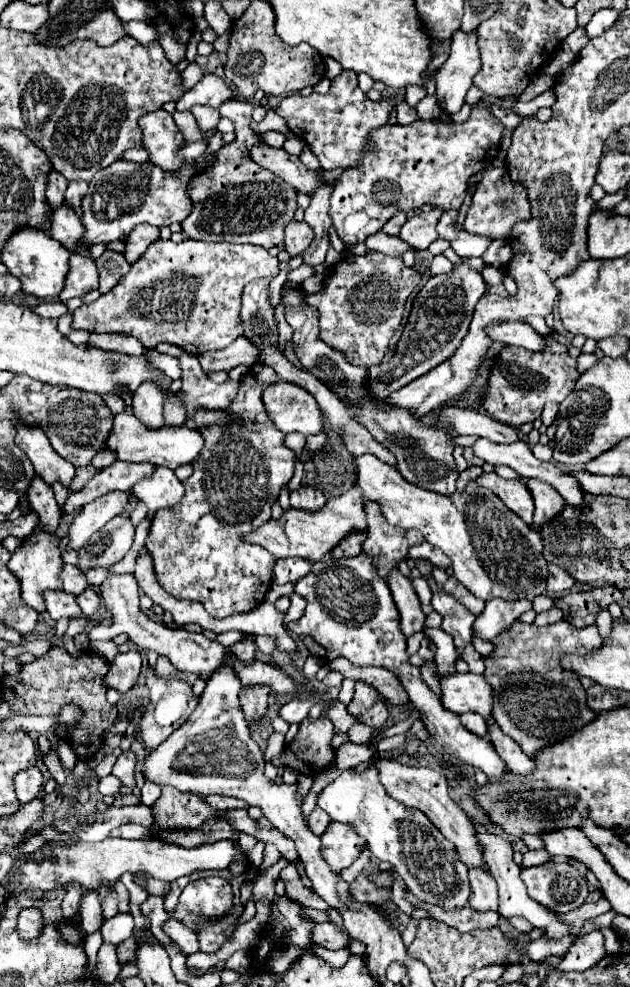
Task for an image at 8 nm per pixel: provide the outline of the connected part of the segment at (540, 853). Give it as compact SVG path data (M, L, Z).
M541 848L541 850L529 850L527 854L523 854L523 866L539 866L551 860L551 854Z

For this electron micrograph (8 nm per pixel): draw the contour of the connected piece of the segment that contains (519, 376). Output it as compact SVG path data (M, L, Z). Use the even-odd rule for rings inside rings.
M545 336L545 348L539 352L531 352L517 346L505 346L499 350L485 390L481 392L483 406L487 414L495 420L521 426L525 422L533 422L541 416L545 402L563 402L577 382L577 360L567 354L567 346Z

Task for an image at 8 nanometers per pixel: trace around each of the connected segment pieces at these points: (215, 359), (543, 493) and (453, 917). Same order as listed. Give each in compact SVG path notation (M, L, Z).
M243 336L239 340L235 340L235 344L223 348L223 350L215 350L215 352L203 352L199 354L199 362L201 368L209 374L209 372L217 372L217 370L231 370L239 364L247 364L253 366L255 360L255 348L251 348L251 344L247 344L247 340L243 340Z
M523 476L519 478L519 482L527 486L527 490L531 492L531 496L535 500L533 524L543 524L543 522L555 518L563 510L565 500L551 484L537 480L537 478L523 478Z
M409 892L405 894L405 898L413 904L417 904L419 908L431 912L437 920L445 922L447 926L457 928L459 932L471 932L475 928L493 928L493 926L497 926L497 920L499 920L497 912L475 912L469 906L451 910L451 912L443 912L443 908L431 908L429 904L419 904L419 900L415 900L415 896L411 896Z

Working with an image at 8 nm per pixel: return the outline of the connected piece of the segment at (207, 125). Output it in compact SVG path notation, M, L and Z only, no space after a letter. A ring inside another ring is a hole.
M195 106L191 108L191 114L195 116L197 120L197 126L205 132L205 130L211 130L211 128L217 128L217 122L219 122L219 110L215 108L203 108L203 106Z

